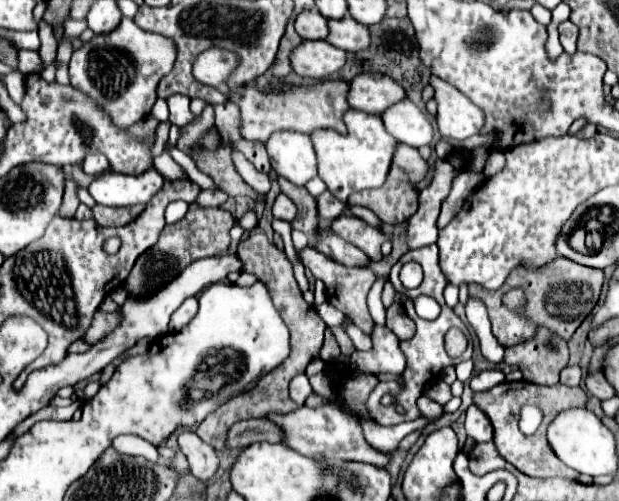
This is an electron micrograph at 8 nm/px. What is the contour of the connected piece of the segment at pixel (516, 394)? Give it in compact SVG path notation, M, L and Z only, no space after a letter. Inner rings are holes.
M501 382L491 390L485 392L477 392L473 394L473 404L485 412L485 416L491 420L493 424L493 442L497 446L497 452L503 460L507 460L509 464L513 464L519 472L533 476L533 478L569 478L569 480L577 480L579 472L571 470L569 466L565 466L557 454L553 452L553 448L547 442L547 426L555 420L555 416L561 410L569 410L569 408L585 408L587 406L587 392L583 388L569 388L563 384L555 384L555 386L541 386L541 384L533 384L533 382ZM523 404L535 404L543 410L545 414L545 422L541 424L541 430L535 436L525 436L519 432L517 420L519 420L519 406Z

